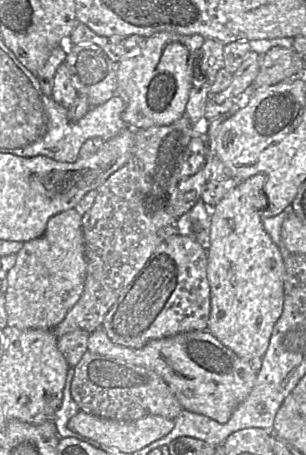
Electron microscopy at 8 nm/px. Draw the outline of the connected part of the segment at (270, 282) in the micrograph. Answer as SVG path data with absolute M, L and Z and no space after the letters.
M256 174L239 182L213 207L207 249L207 278L210 285L211 312L206 330L247 362L254 358L262 359L265 355L274 326L283 312L284 304L285 260L262 224L260 201L263 199L265 183L265 175Z

